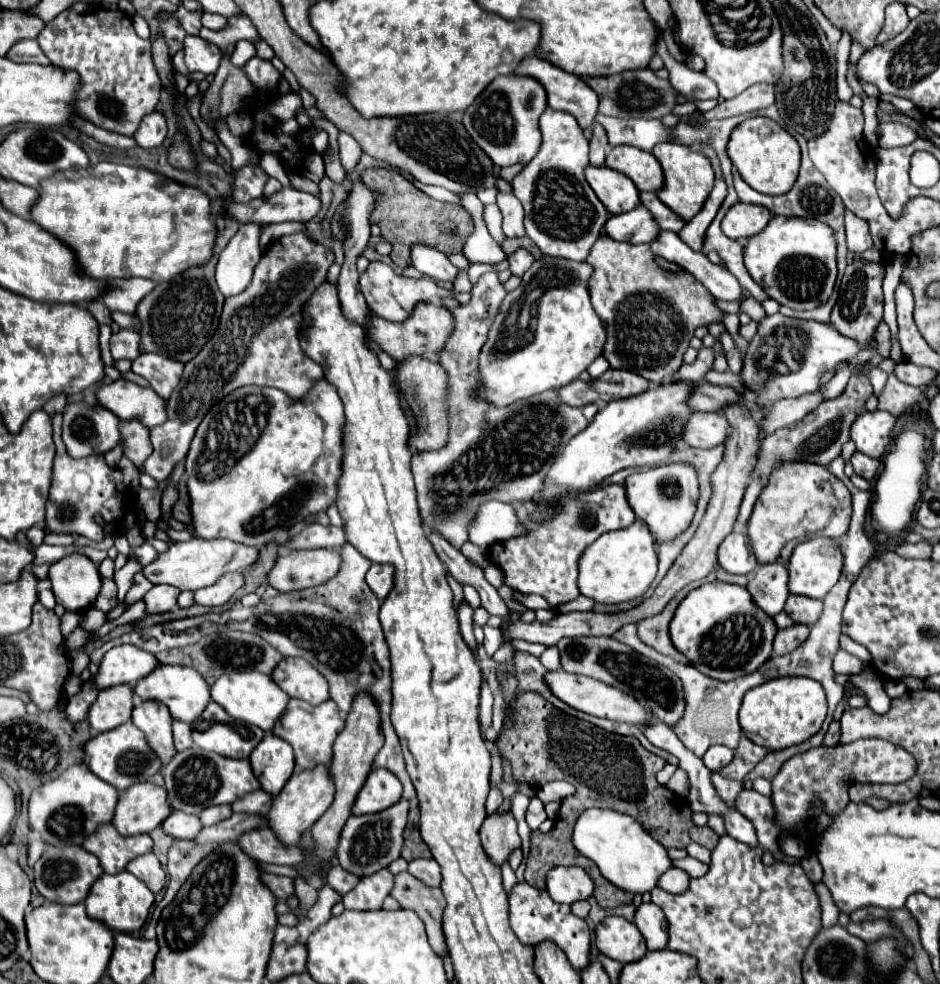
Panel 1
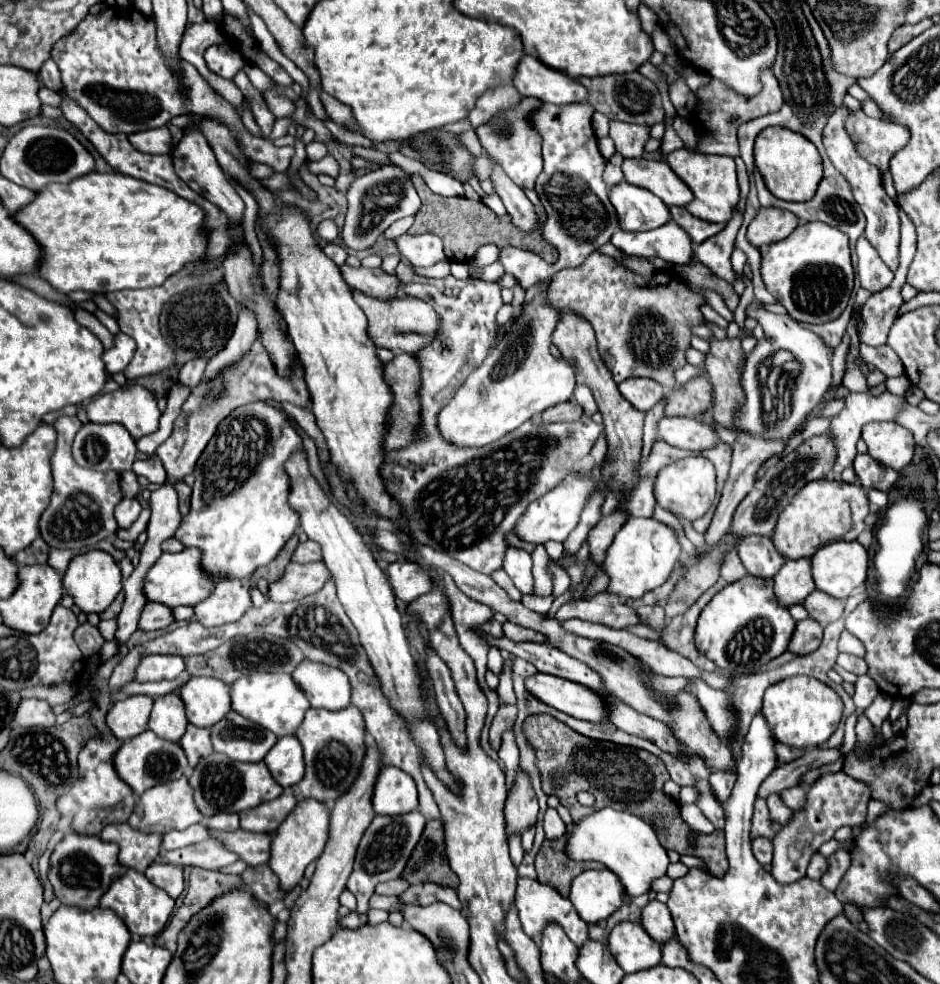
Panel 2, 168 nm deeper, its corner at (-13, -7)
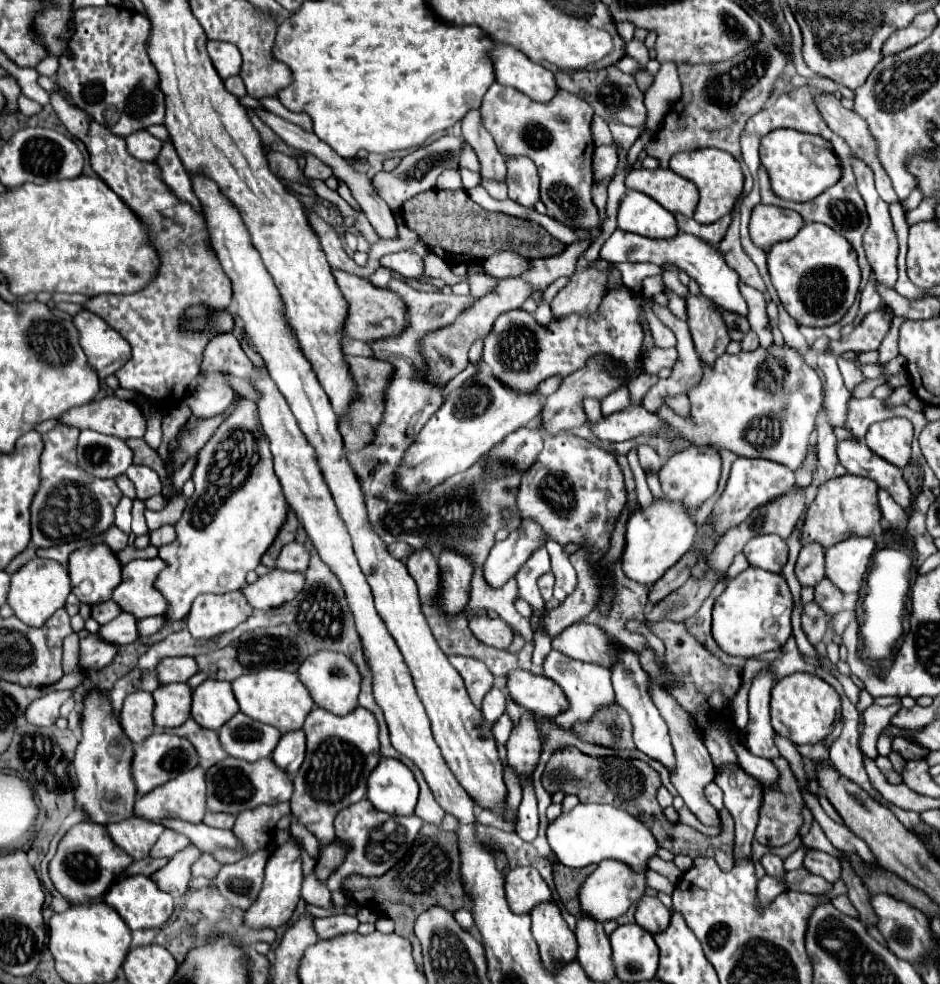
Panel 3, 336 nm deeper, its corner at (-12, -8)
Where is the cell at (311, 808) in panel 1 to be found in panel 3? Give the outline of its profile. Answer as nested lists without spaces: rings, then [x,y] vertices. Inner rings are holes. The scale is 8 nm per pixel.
[[[291,838],[287,844],[281,844],[269,858],[265,866],[265,882],[263,888],[257,896],[257,900],[251,904],[251,908],[245,912],[243,924],[253,928],[253,930],[263,930],[263,928],[273,928],[277,930],[279,926],[287,924],[295,912],[295,906],[301,898],[301,882],[303,882],[303,872],[301,872],[301,856],[299,856],[299,846],[301,842]]]

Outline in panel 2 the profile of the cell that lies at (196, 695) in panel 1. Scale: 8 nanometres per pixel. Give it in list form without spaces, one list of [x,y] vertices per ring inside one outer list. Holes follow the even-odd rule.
[[[192,677],[184,687],[180,687],[178,695],[186,705],[188,721],[196,727],[212,727],[230,711],[230,687],[212,677]]]

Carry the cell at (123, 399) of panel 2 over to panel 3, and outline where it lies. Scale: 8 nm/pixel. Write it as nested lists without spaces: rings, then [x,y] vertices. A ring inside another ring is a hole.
[[[105,396],[85,406],[71,408],[61,414],[57,422],[77,430],[95,430],[121,440],[143,438],[145,434],[143,414],[131,402],[119,400],[117,396]]]

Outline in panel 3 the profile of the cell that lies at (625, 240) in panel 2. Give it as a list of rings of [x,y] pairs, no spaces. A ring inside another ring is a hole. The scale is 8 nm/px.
[[[617,228],[601,246],[601,258],[609,260],[613,264],[619,264],[619,262],[653,262],[657,266],[667,264],[667,262],[675,264],[683,272],[687,272],[691,278],[695,278],[701,292],[707,298],[711,298],[719,308],[735,310],[737,314],[747,316],[747,304],[739,290],[739,274],[727,266],[723,254],[715,246],[703,242],[701,238],[697,238],[693,234],[681,232],[669,240],[651,240],[651,238],[637,236],[633,232],[623,232]]]

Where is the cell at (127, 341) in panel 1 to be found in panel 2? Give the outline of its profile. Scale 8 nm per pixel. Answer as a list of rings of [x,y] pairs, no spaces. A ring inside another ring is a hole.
[[[124,333],[114,337],[114,347],[110,351],[104,351],[104,363],[106,363],[106,371],[110,375],[120,373],[126,369],[126,365],[132,361],[136,353],[136,341]]]

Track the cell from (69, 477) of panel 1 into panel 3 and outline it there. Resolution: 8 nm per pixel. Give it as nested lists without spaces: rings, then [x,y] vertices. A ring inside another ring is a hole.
[[[55,426],[43,434],[41,454],[41,484],[31,502],[31,542],[37,548],[67,544],[73,540],[89,540],[99,536],[113,524],[113,510],[121,500],[121,490],[115,480],[101,480],[85,470],[79,470],[73,446],[77,446],[79,430]]]

